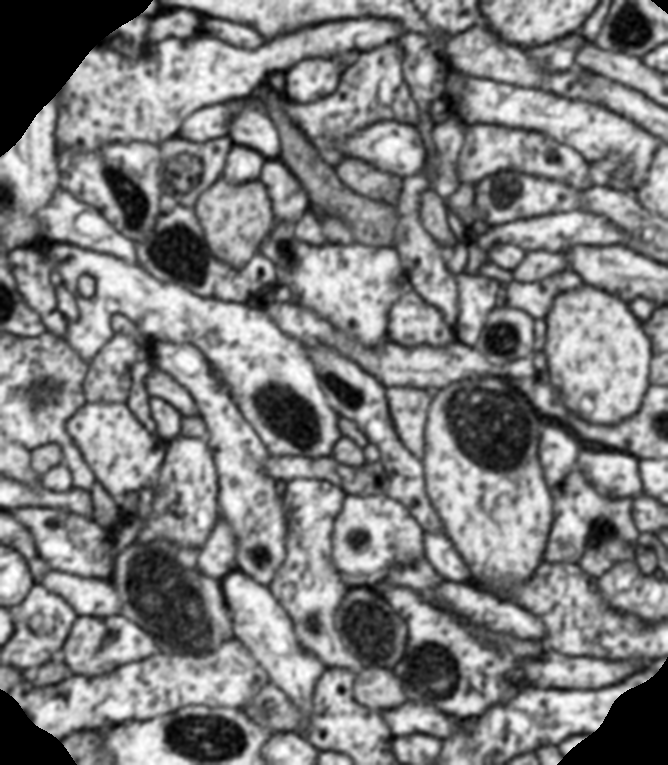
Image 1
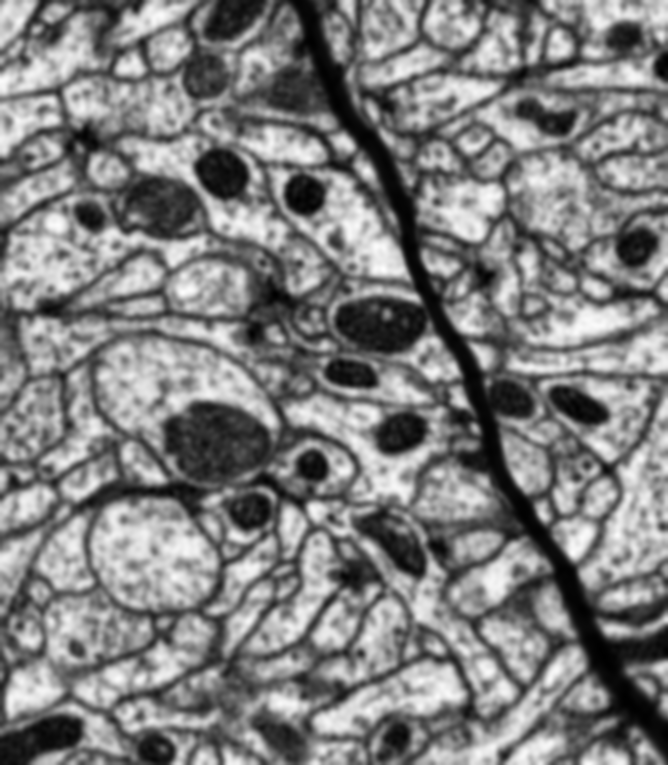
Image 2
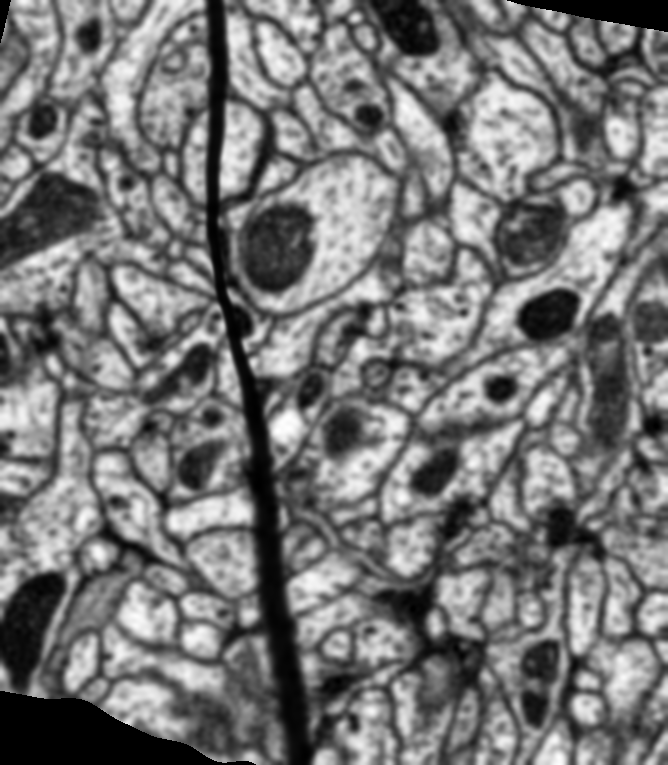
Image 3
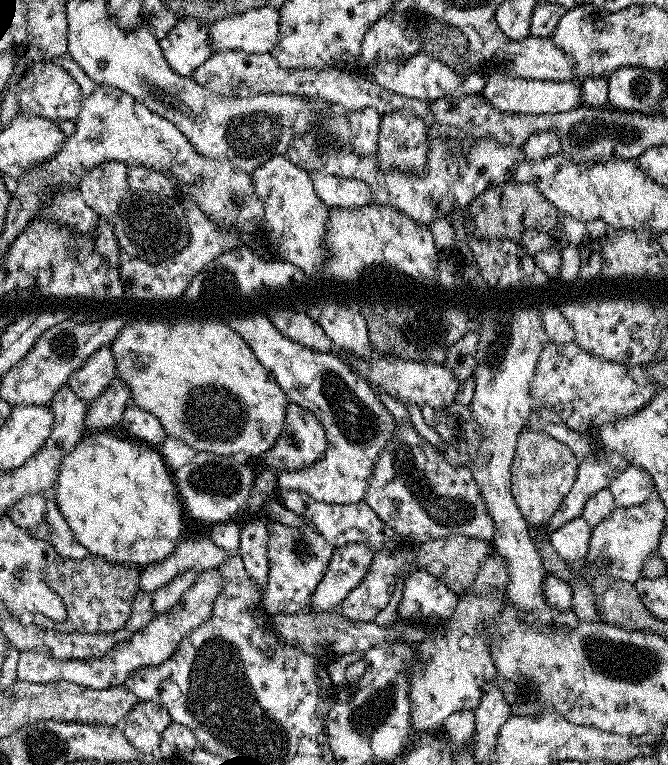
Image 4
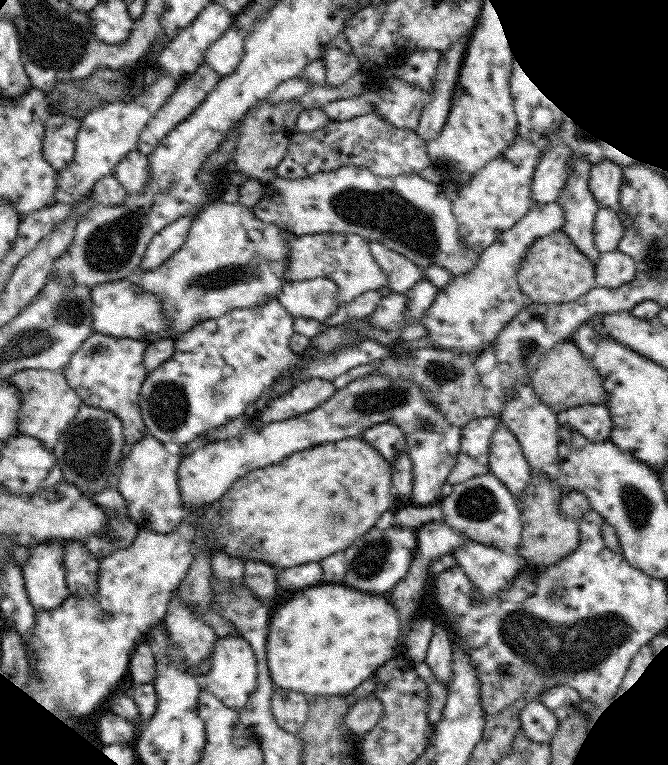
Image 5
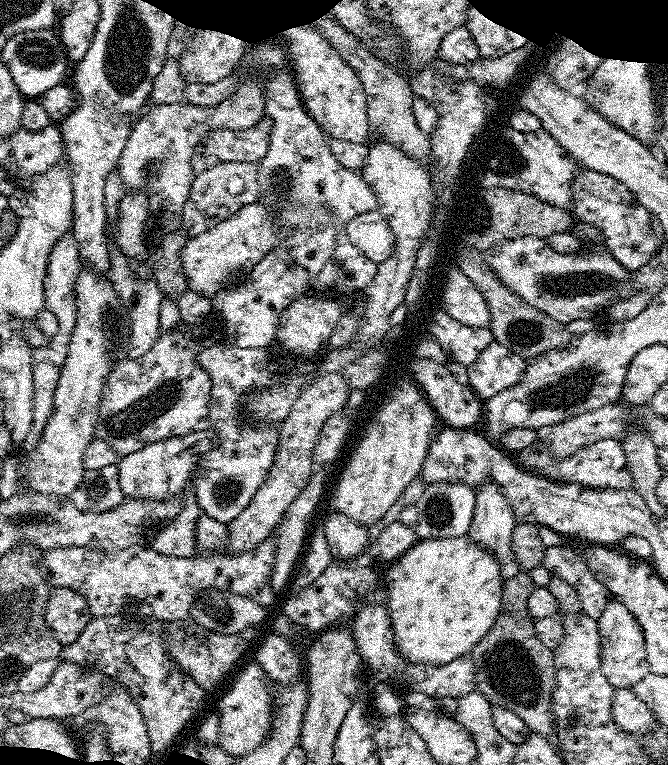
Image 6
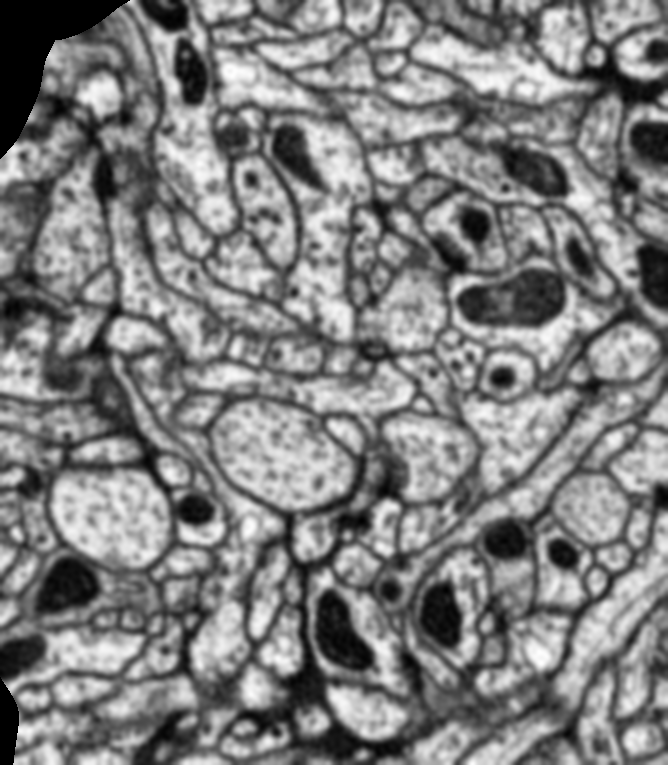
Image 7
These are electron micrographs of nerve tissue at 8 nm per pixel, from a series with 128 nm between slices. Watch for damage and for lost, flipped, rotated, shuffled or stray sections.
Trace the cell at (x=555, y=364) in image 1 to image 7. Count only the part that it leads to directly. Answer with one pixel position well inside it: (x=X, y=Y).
(x=120, y=518)

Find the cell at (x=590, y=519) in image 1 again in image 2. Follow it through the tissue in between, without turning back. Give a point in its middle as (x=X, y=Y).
(x=88, y=436)

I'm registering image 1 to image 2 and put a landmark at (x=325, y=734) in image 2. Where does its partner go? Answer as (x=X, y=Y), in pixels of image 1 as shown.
(x=577, y=119)

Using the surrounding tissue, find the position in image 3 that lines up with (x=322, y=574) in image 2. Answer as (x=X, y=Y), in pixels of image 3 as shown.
(x=161, y=302)

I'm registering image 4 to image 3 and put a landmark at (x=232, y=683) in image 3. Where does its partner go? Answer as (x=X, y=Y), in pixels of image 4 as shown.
(x=657, y=454)

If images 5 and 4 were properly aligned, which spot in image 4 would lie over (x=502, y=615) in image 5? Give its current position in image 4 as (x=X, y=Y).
(x=228, y=638)

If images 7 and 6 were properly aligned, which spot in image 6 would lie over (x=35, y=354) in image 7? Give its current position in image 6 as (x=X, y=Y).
(x=266, y=668)

